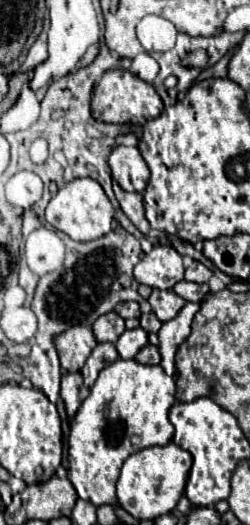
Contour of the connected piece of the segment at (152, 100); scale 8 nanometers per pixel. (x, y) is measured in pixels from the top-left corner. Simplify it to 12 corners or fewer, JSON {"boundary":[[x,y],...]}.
{"boundary":[[129,70],[95,84],[93,118],[137,124],[157,118],[163,100]]}

